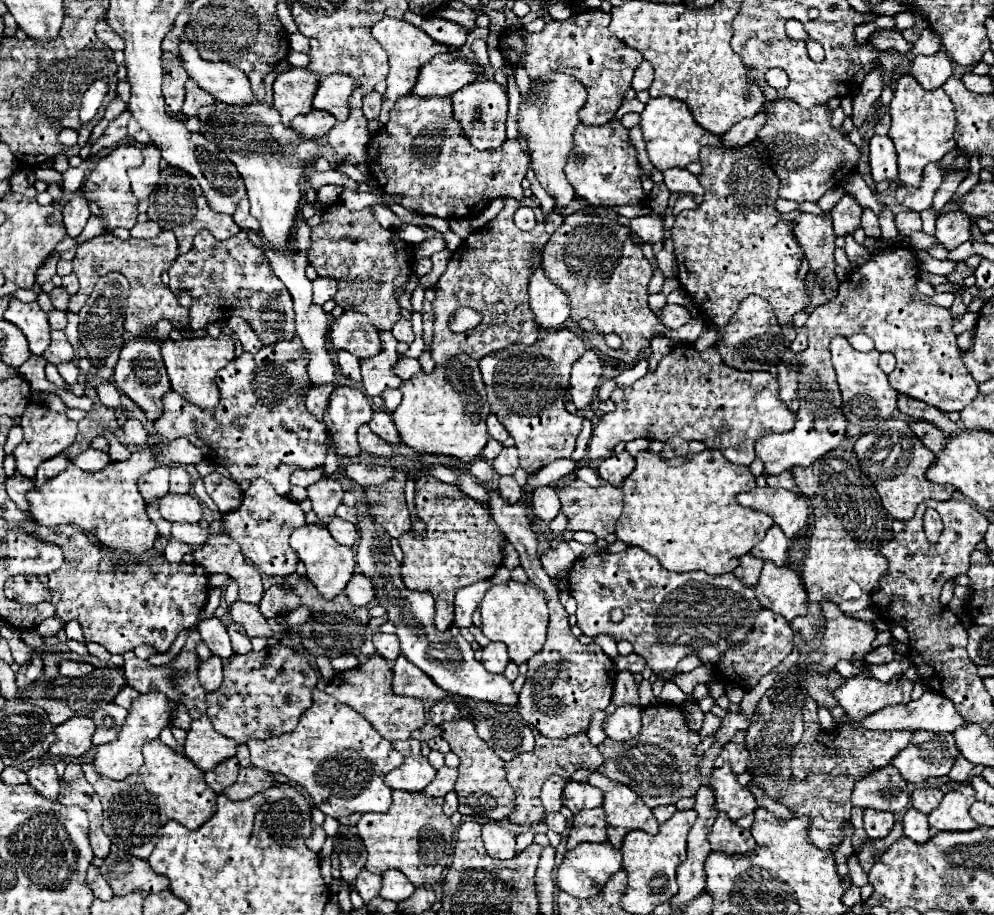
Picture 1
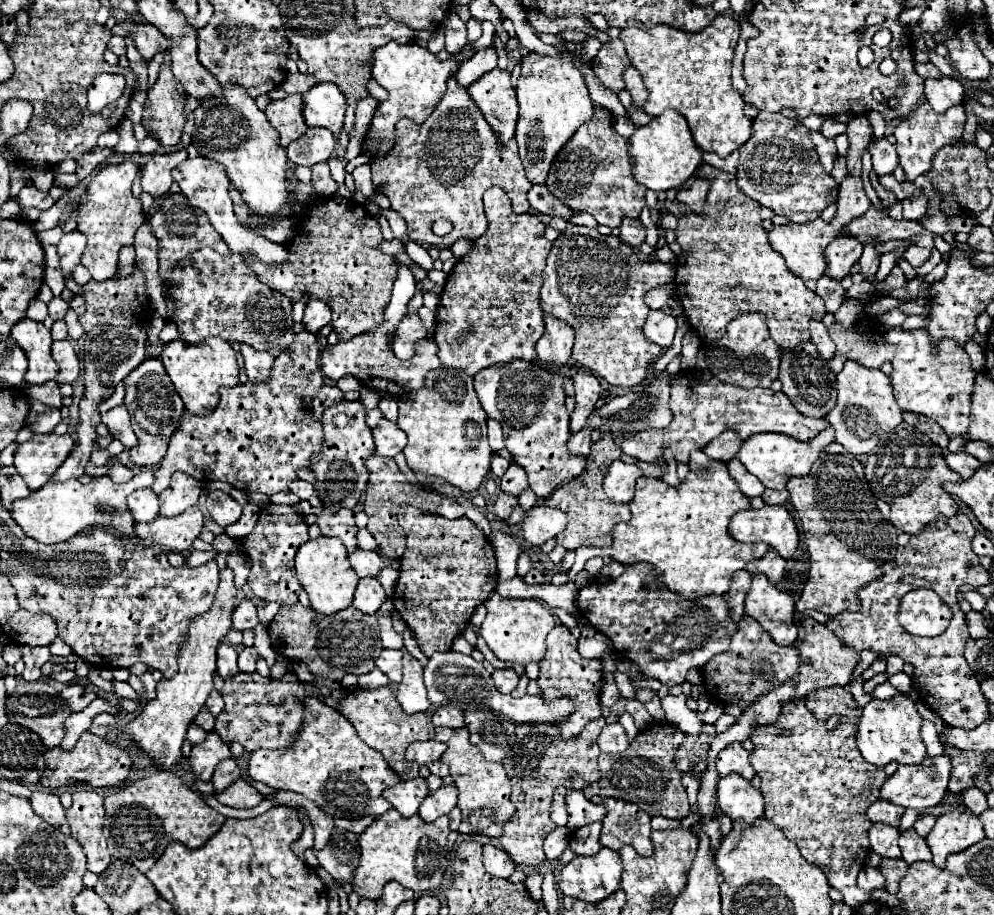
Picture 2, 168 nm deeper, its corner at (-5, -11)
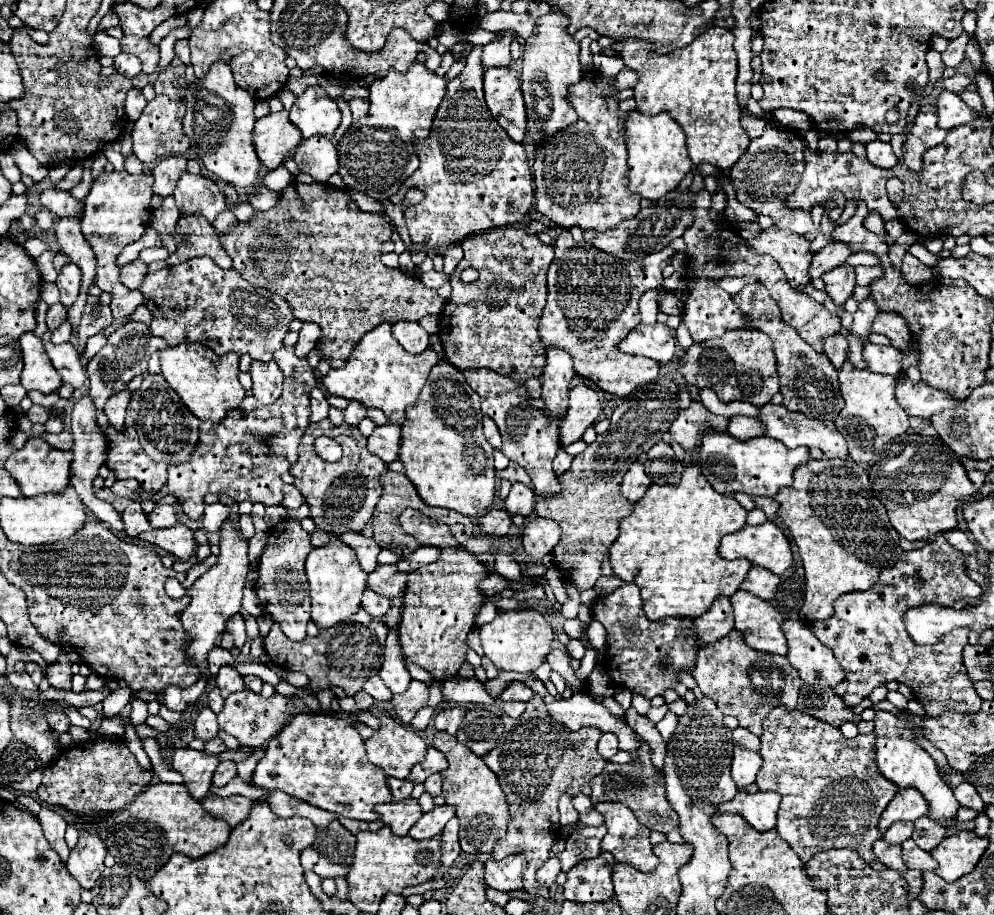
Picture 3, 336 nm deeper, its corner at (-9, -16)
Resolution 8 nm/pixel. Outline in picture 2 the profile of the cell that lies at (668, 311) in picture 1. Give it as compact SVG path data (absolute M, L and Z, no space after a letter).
M649 311L647 321L643 325L643 335L647 341L657 343L661 349L667 349L673 343L675 329L677 325L673 315L665 315L663 311Z

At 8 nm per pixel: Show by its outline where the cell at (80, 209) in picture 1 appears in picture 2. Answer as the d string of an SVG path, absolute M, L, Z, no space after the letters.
M77 229L61 237L57 251L59 251L59 269L65 279L69 279L75 267L81 263L83 249L85 249L85 235L81 235Z

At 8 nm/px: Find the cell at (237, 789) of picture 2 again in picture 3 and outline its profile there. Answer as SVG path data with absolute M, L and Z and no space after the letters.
M205 796L201 800L203 808L207 812L211 812L213 816L225 820L231 828L235 828L237 824L241 824L251 808L253 808L253 800L251 798L245 798L245 796L229 796L229 798L219 798L219 796Z

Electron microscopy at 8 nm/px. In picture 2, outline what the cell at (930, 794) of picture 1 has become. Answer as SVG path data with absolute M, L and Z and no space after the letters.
M921 815L921 817L915 821L913 829L917 831L917 835L927 837L927 835L929 835L929 831L933 829L933 825L935 825L935 815Z

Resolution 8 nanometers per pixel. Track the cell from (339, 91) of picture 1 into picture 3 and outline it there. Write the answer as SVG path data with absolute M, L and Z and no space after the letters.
M313 86L297 96L289 118L305 138L315 134L331 136L341 122L341 110L337 100L333 100L321 86Z

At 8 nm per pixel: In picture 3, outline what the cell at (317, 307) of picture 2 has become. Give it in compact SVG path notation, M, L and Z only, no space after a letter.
M305 322L303 328L299 330L299 340L295 344L295 352L299 352L299 356L307 356L309 350L315 348L319 336L321 336L321 326L317 326L313 322Z

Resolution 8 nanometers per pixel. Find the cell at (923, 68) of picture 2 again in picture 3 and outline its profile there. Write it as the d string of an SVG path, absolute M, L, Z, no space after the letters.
M955 74L953 78L941 78L941 86L953 92L961 92L965 86L971 84L971 78L963 76L963 74Z

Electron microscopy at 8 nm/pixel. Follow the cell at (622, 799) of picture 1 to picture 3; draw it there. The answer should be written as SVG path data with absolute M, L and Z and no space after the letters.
M601 802L601 804L595 804L595 810L603 814L605 826L607 826L607 834L601 840L603 850L611 852L617 862L629 862L641 872L649 872L649 870L657 868L657 856L653 854L653 846L649 842L651 832L649 832L649 828L643 828L643 824L637 820L637 816L633 816L633 812L625 804Z

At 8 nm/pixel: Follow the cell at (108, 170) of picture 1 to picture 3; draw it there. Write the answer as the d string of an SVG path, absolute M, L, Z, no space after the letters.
M101 172L99 178L93 182L87 198L85 198L85 212L83 212L83 234L89 246L95 252L97 260L97 274L95 284L111 294L111 312L113 312L113 324L101 331L102 335L110 336L121 324L131 320L131 314L139 304L143 304L143 296L139 290L129 290L119 280L119 264L117 256L119 252L139 240L143 232L149 226L149 210L151 210L151 184L153 176L131 176L127 172Z

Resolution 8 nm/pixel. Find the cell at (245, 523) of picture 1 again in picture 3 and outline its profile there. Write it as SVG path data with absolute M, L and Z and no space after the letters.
M281 520L277 522L267 538L267 546L259 558L259 578L255 584L255 592L261 600L263 610L281 624L281 630L289 636L289 640L303 640L307 636L307 622L311 612L311 596L309 584L305 576L305 558L313 550L311 534L307 534L297 520Z

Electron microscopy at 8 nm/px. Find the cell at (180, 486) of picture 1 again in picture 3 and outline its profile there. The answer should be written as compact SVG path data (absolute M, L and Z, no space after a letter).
M163 504L149 514L149 522L153 528L169 528L177 524L177 514L171 504Z

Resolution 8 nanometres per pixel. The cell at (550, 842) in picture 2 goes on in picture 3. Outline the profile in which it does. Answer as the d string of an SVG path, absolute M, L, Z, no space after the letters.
M553 856L553 858L549 858L539 870L537 870L537 880L539 880L539 884L545 884L545 886L551 886L553 882L555 882L555 878L557 878L557 874L561 872L561 862Z

